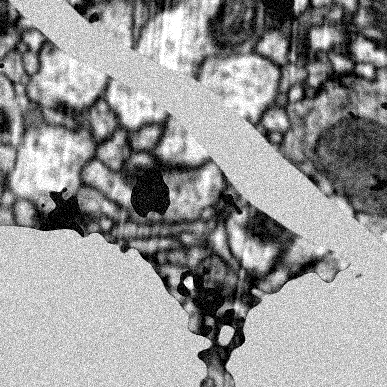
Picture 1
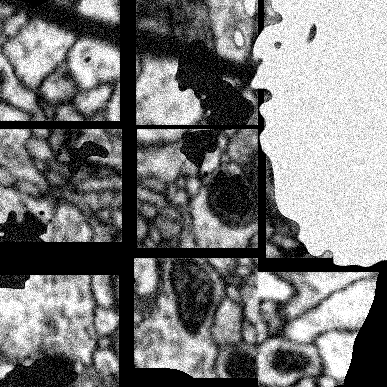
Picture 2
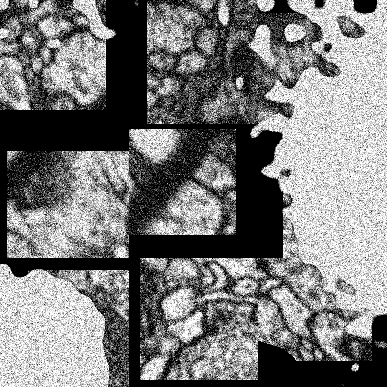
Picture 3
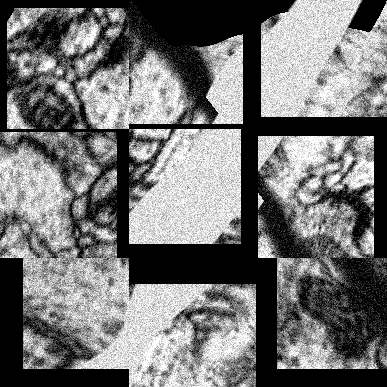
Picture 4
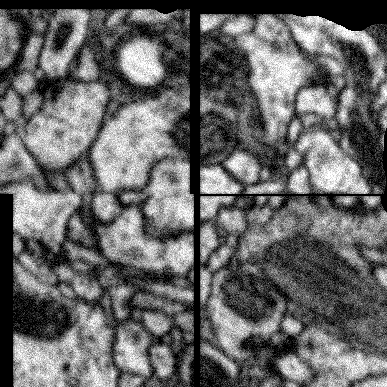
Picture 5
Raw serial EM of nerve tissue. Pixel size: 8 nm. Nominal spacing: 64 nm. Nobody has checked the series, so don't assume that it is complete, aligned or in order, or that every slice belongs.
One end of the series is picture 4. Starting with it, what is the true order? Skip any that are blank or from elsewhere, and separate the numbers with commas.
4, 2, 5, 1, 3

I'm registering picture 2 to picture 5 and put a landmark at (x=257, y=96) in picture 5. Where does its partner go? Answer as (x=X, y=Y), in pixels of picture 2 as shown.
(x=219, y=20)

